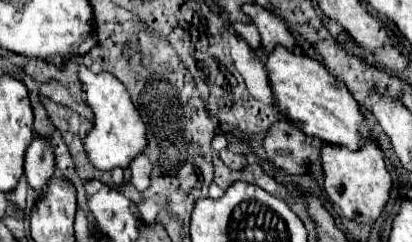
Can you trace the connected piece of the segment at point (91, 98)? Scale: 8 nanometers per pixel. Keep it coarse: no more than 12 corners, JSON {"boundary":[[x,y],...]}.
{"boundary":[[77,67],[93,111],[83,139],[93,167],[127,169],[145,125],[111,73]]}

